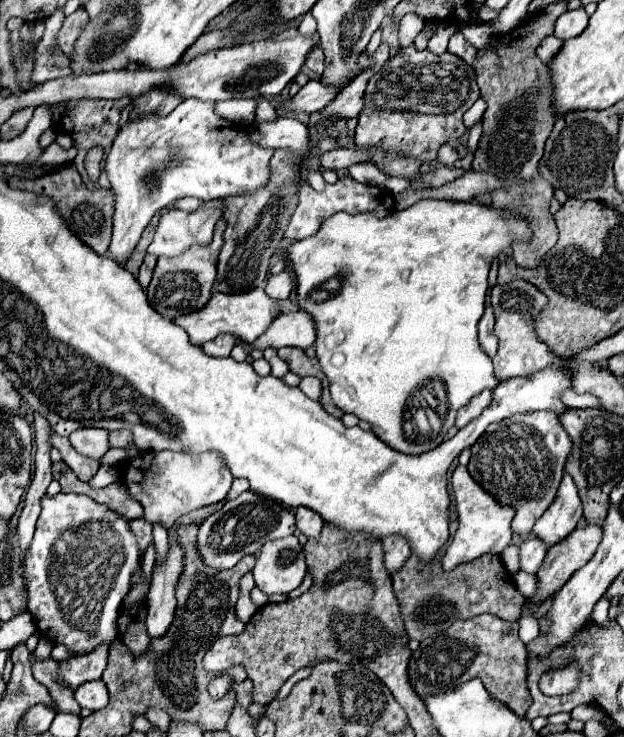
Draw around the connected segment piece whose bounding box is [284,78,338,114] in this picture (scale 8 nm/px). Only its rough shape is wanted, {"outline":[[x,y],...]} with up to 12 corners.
{"outline":[[312,78],[286,100],[292,112],[318,112],[338,90]]}

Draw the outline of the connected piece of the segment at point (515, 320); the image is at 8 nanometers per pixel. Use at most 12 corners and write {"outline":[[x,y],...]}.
{"outline":[[526,280],[490,290],[498,380],[562,364],[536,334],[548,298]]}

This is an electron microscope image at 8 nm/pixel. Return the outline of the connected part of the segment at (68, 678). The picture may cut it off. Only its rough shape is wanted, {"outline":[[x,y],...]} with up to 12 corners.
{"outline":[[108,646],[60,664],[60,680],[76,690],[100,680]]}

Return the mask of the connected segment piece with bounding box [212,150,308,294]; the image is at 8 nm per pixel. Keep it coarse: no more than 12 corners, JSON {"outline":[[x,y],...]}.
{"outline":[[276,150],[266,188],[224,198],[214,292],[262,286],[296,208],[304,156]]}

